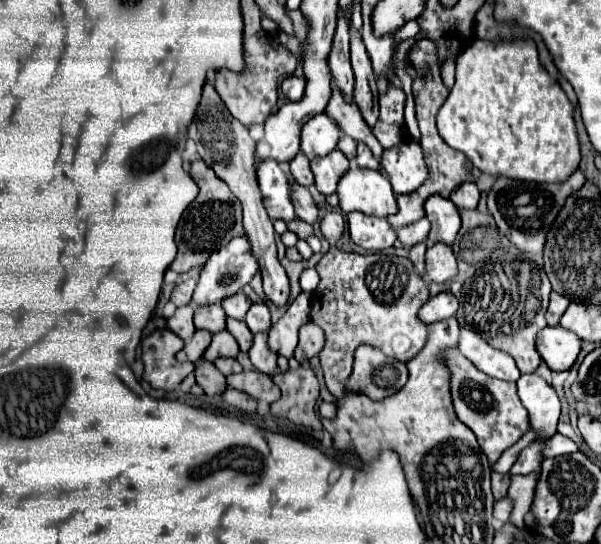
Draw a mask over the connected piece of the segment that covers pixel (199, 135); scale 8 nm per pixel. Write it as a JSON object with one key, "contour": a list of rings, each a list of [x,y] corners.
{"contour":[[[207,83],[203,89],[203,99],[199,103],[195,121],[189,127],[189,137],[197,143],[197,151],[201,159],[209,163],[209,167],[217,173],[219,179],[227,183],[231,193],[241,201],[243,205],[243,225],[245,233],[249,235],[249,241],[253,245],[253,253],[261,265],[263,275],[263,289],[269,301],[275,305],[285,305],[289,297],[289,279],[285,275],[285,269],[281,267],[277,259],[277,247],[275,247],[275,229],[271,219],[267,217],[267,211],[263,207],[263,197],[259,193],[259,183],[255,177],[255,141],[249,137],[249,131],[231,117],[227,107],[223,105],[221,97],[215,93],[213,85]]]}

